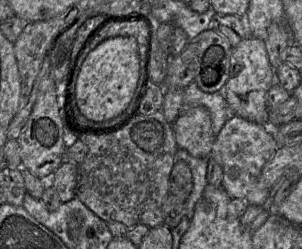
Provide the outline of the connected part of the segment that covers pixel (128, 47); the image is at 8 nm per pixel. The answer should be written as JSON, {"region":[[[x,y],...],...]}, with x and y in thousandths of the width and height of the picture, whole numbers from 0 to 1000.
{"region":[[[411,145],[348,149],[281,229],[245,337],[252,414],[265,454],[315,486],[391,462],[430,422],[470,289],[450,157]]]}

